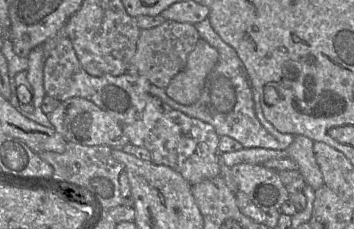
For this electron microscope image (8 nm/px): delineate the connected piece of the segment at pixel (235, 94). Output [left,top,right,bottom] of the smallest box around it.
[149,17,295,150]

